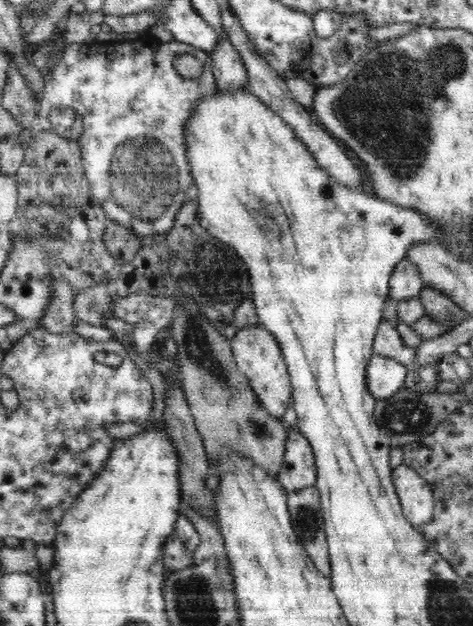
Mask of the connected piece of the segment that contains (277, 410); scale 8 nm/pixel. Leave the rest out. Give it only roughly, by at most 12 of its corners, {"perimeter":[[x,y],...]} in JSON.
{"perimeter":[[261,323],[230,342],[258,401],[283,422],[292,386],[279,342]]}

